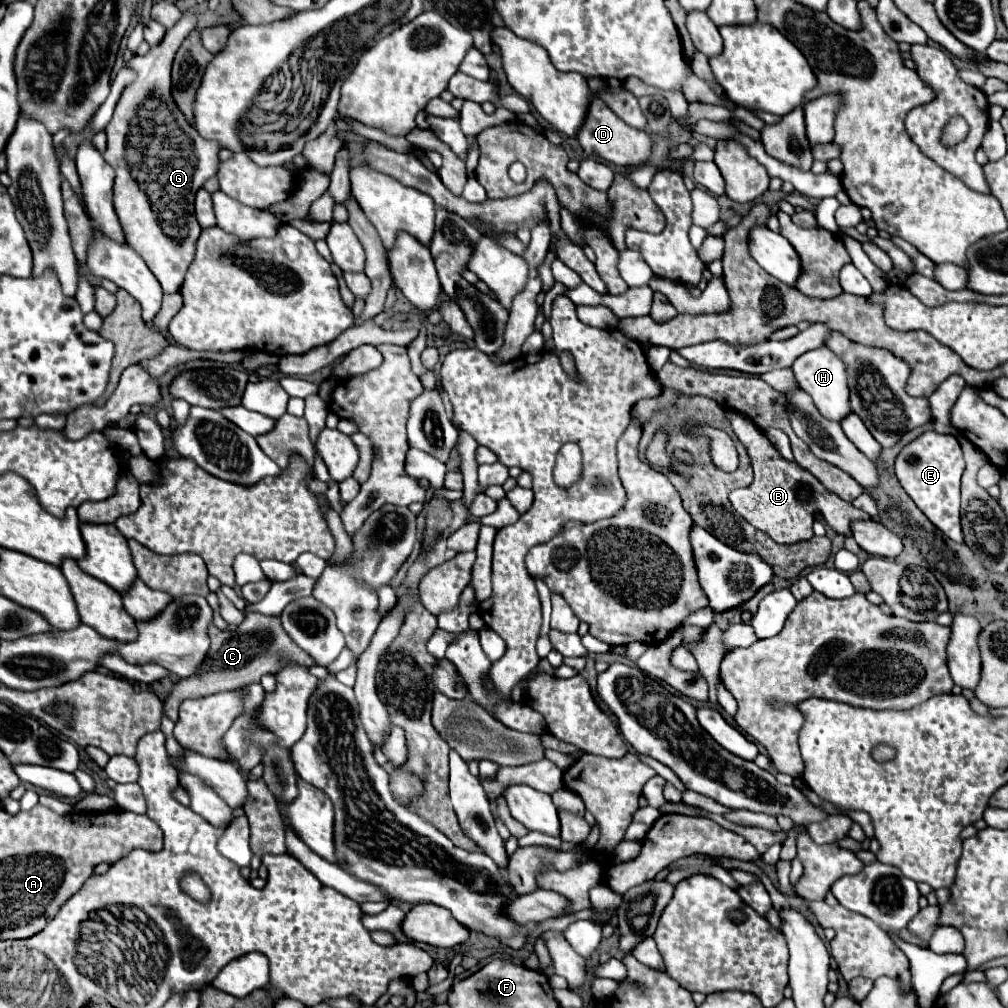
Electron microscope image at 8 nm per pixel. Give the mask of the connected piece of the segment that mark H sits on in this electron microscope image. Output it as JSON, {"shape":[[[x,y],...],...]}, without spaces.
{"shape":[[[825,347],[813,349],[813,351],[807,351],[805,355],[797,357],[797,361],[793,363],[793,373],[795,373],[799,387],[813,397],[813,401],[815,401],[819,413],[823,413],[823,417],[827,417],[831,421],[841,421],[847,413],[851,413],[845,365],[841,365],[841,359],[837,359],[833,353],[829,353],[829,349],[825,349]]]}

